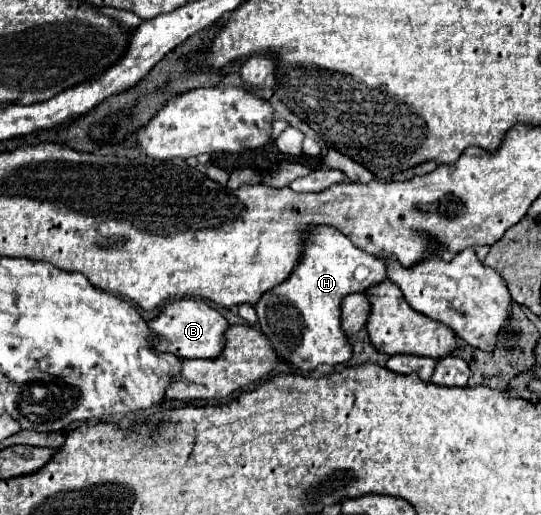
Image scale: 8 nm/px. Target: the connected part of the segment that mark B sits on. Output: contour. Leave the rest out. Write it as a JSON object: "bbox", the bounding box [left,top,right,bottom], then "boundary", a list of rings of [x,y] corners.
{"bbox":[147,298,227,358],"boundary":[[[183,298],[171,300],[157,318],[147,322],[153,330],[153,344],[161,350],[169,350],[179,358],[215,358],[223,350],[223,334],[227,330],[227,320],[205,300]]]}

